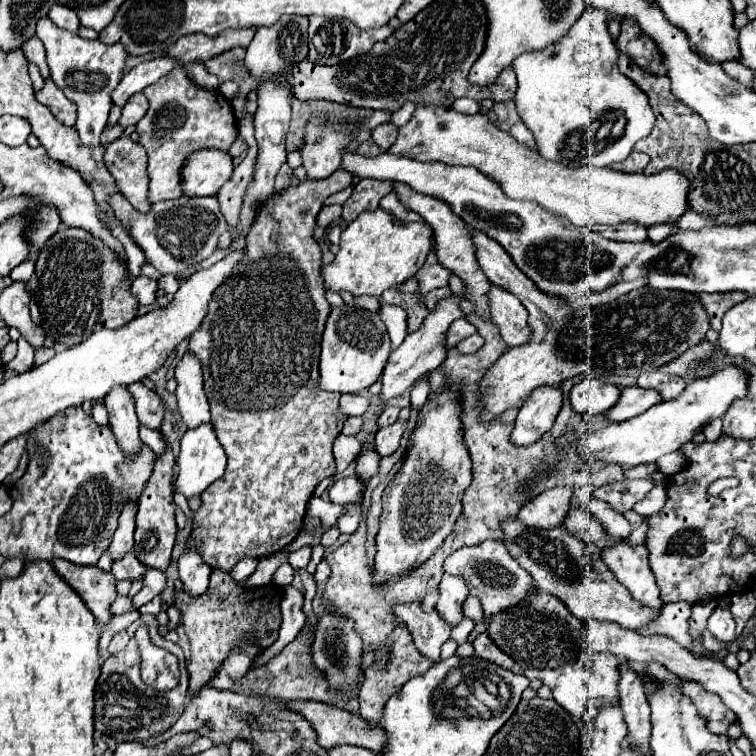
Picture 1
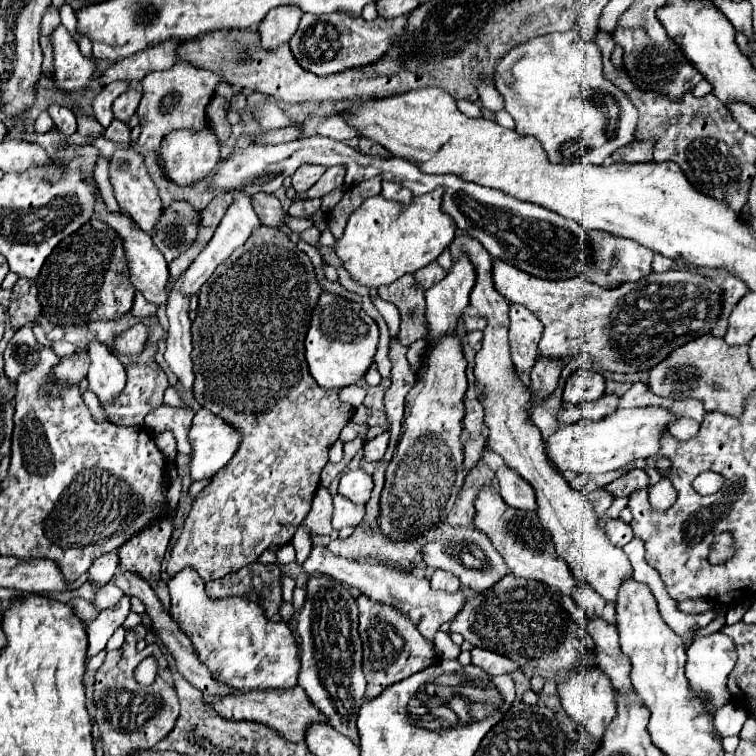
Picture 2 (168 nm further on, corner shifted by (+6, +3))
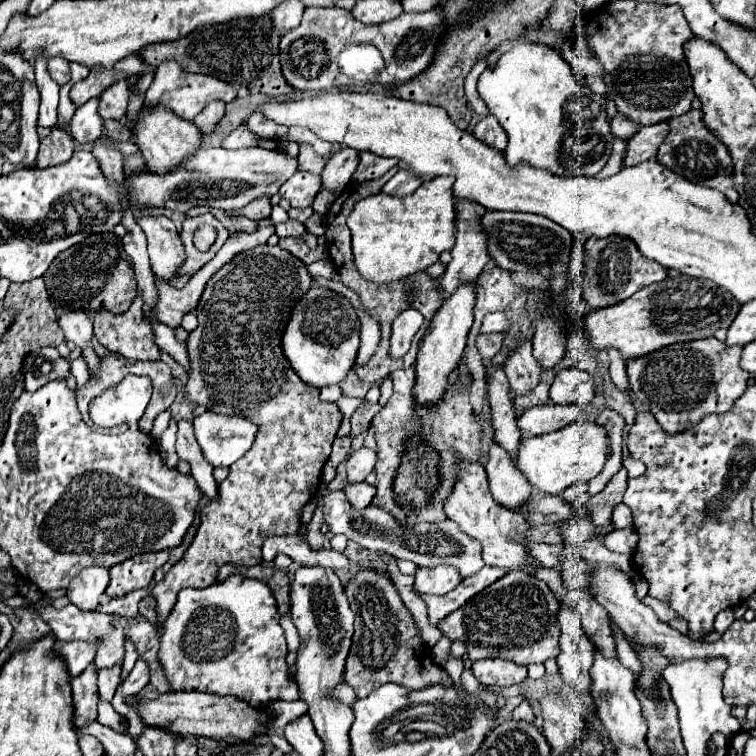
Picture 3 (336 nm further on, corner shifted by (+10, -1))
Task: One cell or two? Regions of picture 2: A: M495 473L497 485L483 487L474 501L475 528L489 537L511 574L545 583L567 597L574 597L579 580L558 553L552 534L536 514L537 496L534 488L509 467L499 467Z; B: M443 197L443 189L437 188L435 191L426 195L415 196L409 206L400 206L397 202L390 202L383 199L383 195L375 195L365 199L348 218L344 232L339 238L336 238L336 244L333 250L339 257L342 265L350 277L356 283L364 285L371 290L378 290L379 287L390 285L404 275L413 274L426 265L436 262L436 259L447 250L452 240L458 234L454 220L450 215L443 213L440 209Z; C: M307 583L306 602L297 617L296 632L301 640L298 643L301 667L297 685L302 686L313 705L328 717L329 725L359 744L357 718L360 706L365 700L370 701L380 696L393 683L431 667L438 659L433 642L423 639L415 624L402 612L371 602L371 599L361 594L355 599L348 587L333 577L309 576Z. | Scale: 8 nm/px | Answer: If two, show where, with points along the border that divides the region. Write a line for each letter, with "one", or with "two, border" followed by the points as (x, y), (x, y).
A: two, border (497, 484), (501, 498), (510, 506), (535, 512)
B: one
C: two, border (355, 599), (358, 610), (358, 633), (362, 644), (362, 672), (366, 679), (365, 699)

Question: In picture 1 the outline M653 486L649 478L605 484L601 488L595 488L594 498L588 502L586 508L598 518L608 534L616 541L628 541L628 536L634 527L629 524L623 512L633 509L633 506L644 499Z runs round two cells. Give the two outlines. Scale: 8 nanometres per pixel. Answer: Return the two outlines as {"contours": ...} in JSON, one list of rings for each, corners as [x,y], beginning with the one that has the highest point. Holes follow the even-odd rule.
{"contours":[[[[649,478],[616,481],[595,488],[594,497],[610,504],[616,512],[623,513],[633,509],[633,506],[644,499],[653,486]]],[[[594,497],[588,502],[586,508],[589,513],[594,514],[596,518],[604,525],[604,528],[617,540],[629,539],[630,533],[634,529],[624,517],[623,513],[613,510],[610,504]]]]}

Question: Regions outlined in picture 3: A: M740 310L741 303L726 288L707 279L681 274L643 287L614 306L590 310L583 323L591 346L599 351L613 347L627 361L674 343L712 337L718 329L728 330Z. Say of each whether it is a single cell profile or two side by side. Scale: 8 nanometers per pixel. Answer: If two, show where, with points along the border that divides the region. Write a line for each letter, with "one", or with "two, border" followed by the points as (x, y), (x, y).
A: one

